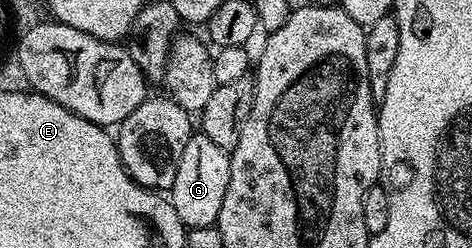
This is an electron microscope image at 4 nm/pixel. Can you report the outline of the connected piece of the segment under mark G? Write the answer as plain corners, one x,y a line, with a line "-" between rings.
193,134
185,142
185,154
177,166
177,178
169,189
169,199
177,218
187,228
215,224
221,214
221,202
225,202
225,190
229,190
231,154
202,134

